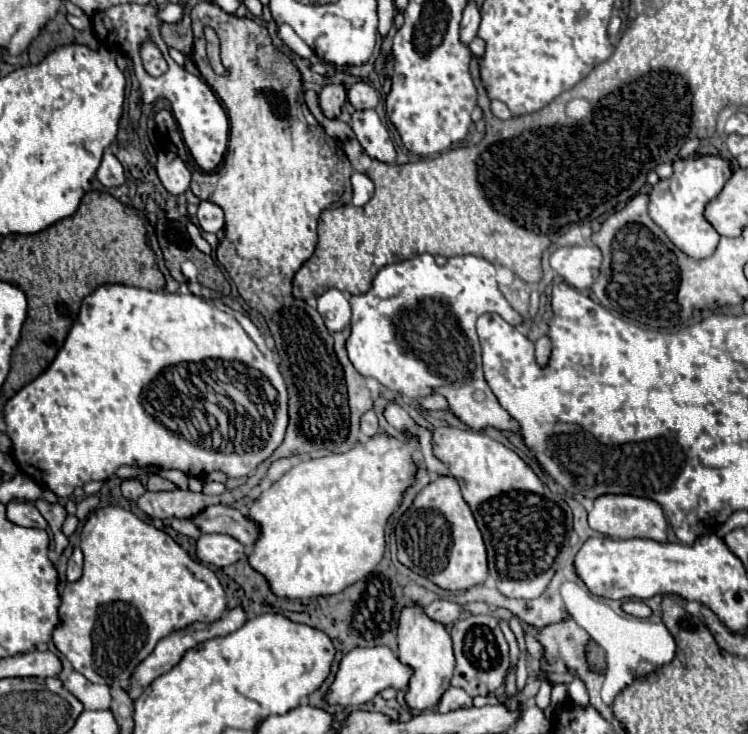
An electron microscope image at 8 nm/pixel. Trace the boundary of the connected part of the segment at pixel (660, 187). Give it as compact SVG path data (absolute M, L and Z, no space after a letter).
M693 156L673 162L673 174L661 178L649 192L649 216L659 224L671 242L693 258L707 258L719 244L717 230L705 220L703 210L709 200L721 194L721 188L731 176L729 162L721 156Z

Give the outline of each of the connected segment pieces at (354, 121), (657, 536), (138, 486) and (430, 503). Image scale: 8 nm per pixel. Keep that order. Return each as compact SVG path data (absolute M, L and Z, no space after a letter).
M361 110L351 114L351 128L363 146L363 150L381 160L381 162L395 162L395 148L389 138L387 128L381 124L379 116L375 110Z
M599 496L593 500L593 510L589 512L589 526L605 536L629 540L629 538L651 538L655 542L667 540L667 520L657 502L639 496Z
M127 478L121 482L121 490L123 490L123 496L127 500L137 500L141 494L143 494L143 484L139 478Z
M439 476L417 494L411 508L401 516L395 528L395 536L399 562L429 578L439 588L467 590L487 580L487 548L473 512L461 496L459 482L453 476Z

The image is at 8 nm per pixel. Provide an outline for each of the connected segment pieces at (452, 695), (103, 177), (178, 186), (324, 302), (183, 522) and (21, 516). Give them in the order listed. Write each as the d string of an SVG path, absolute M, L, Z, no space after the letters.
M451 686L451 688L447 688L445 694L441 696L441 700L439 700L439 704L437 704L437 712L445 714L449 712L449 710L471 708L471 706L473 706L473 698L471 698L465 690Z
M107 150L107 152L103 154L101 166L99 166L99 170L97 170L97 180L99 180L103 186L107 186L107 188L111 188L111 186L121 186L121 184L125 182L123 166L121 166L121 162L113 156L111 150Z
M161 152L157 160L159 180L171 194L181 194L191 184L191 172L187 170L185 162L173 152Z
M329 288L317 298L317 312L323 316L325 326L331 332L337 332L349 326L349 320L351 320L349 300L337 288Z
M173 518L171 526L173 526L173 530L177 530L177 532L189 536L189 538L199 538L201 536L197 524L193 524L193 518Z
M13 500L7 504L7 518L19 526L37 526L37 528L47 528L45 518L41 512L35 508L33 502L27 500Z

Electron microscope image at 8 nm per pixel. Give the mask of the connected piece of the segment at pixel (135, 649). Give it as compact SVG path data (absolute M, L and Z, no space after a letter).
M121 506L93 510L83 524L79 540L85 556L83 576L77 582L67 582L63 590L59 626L53 630L53 642L73 668L89 678L89 682L107 686L127 682L133 668L153 652L161 638L191 626L193 622L215 622L227 608L225 592L215 572L193 560L167 532L143 522L131 510Z

